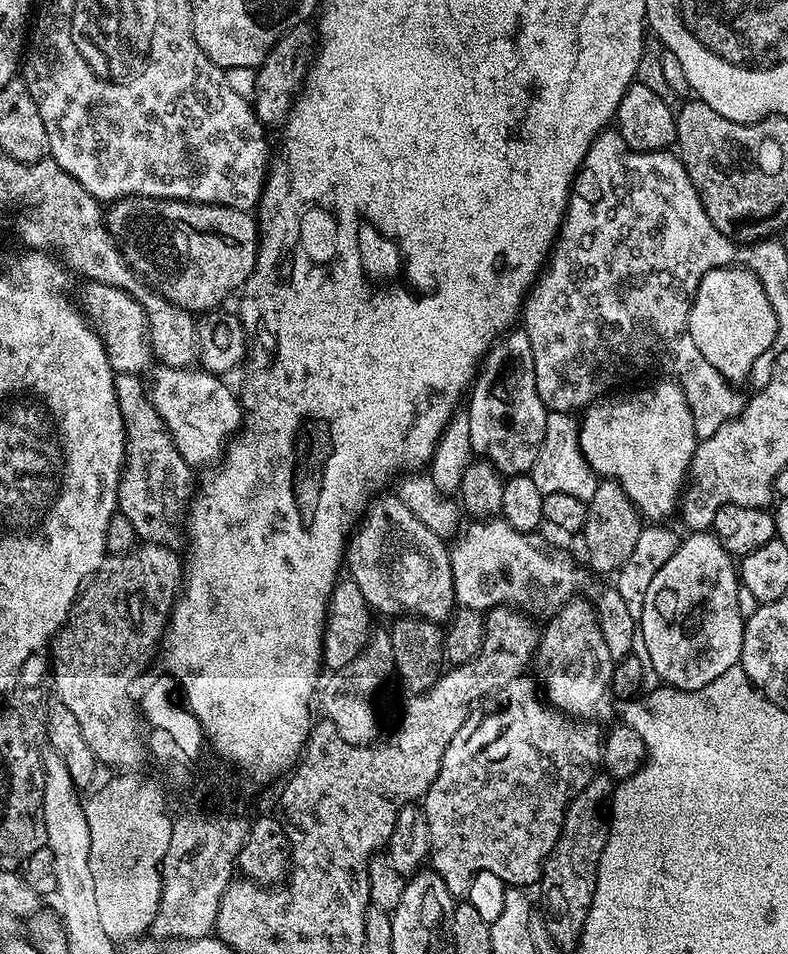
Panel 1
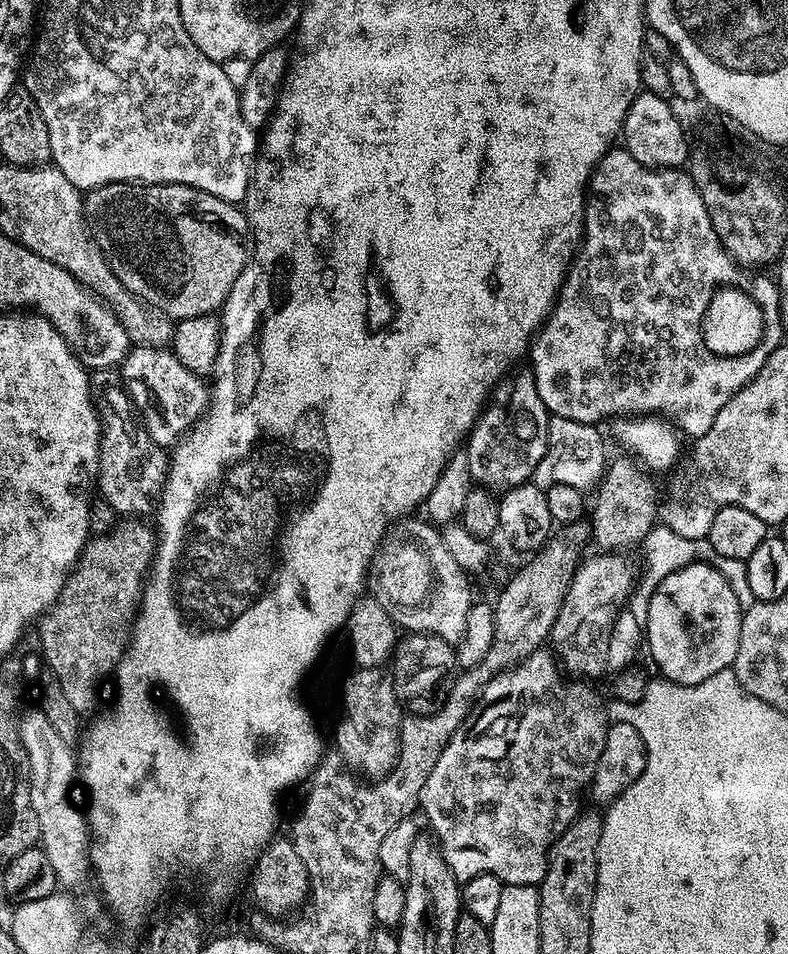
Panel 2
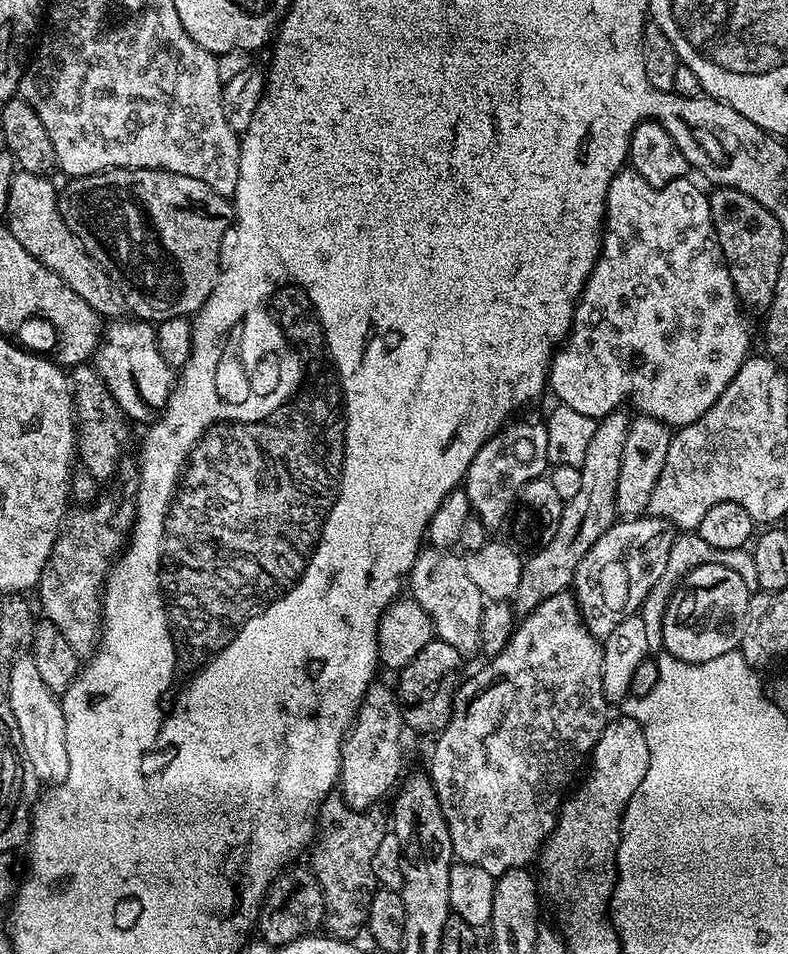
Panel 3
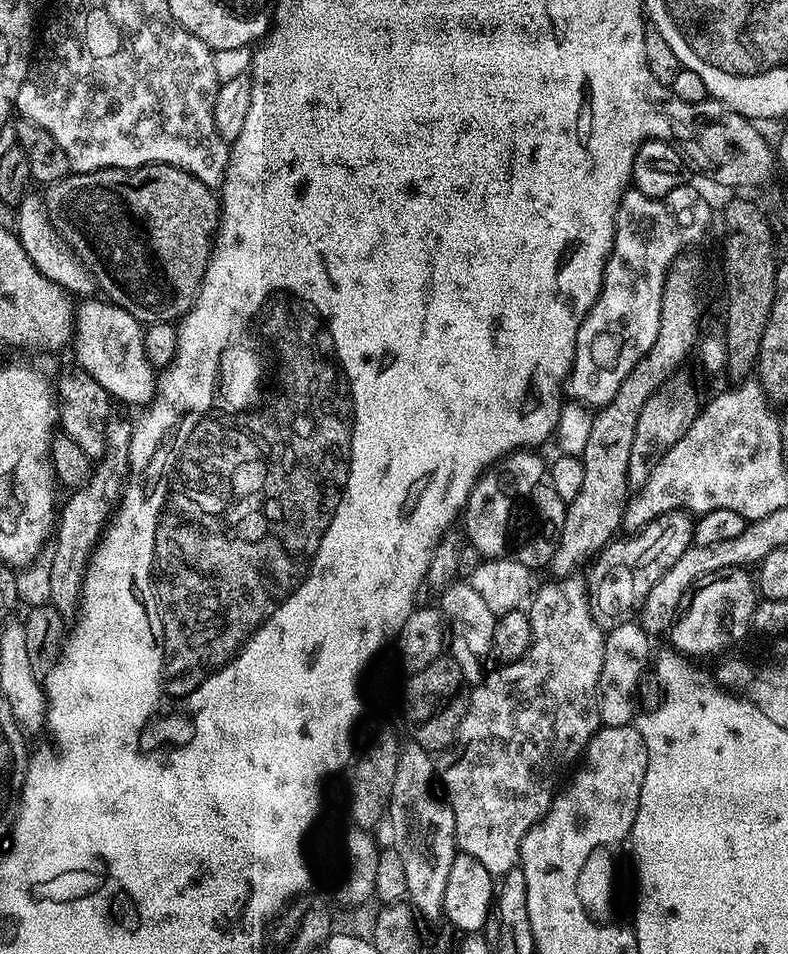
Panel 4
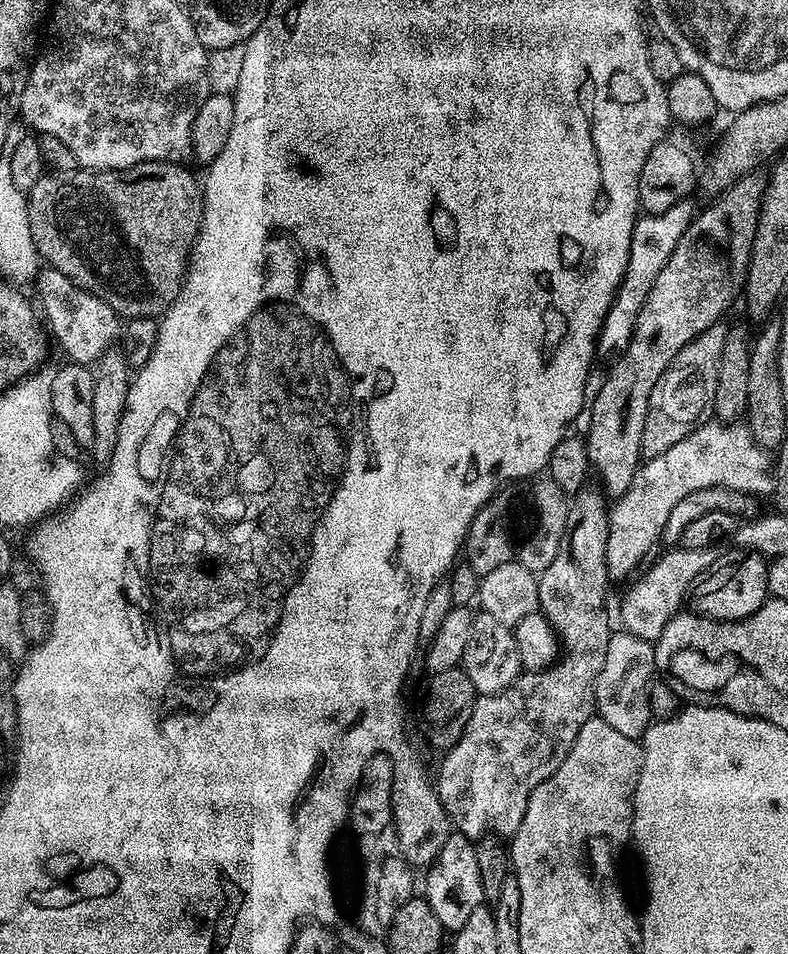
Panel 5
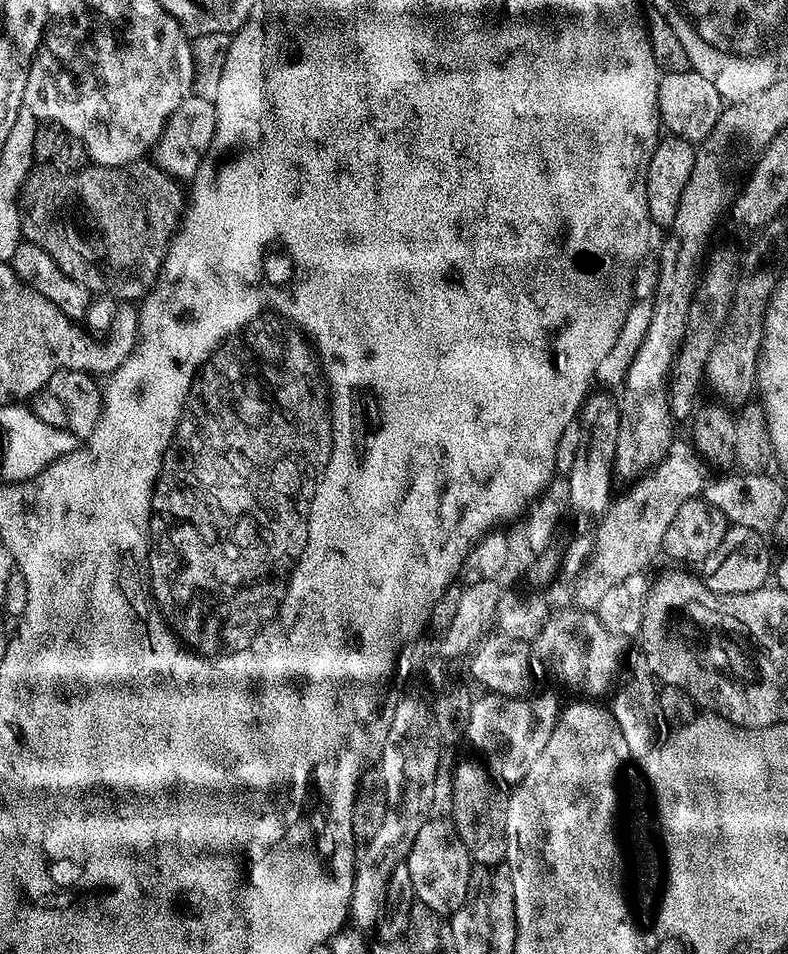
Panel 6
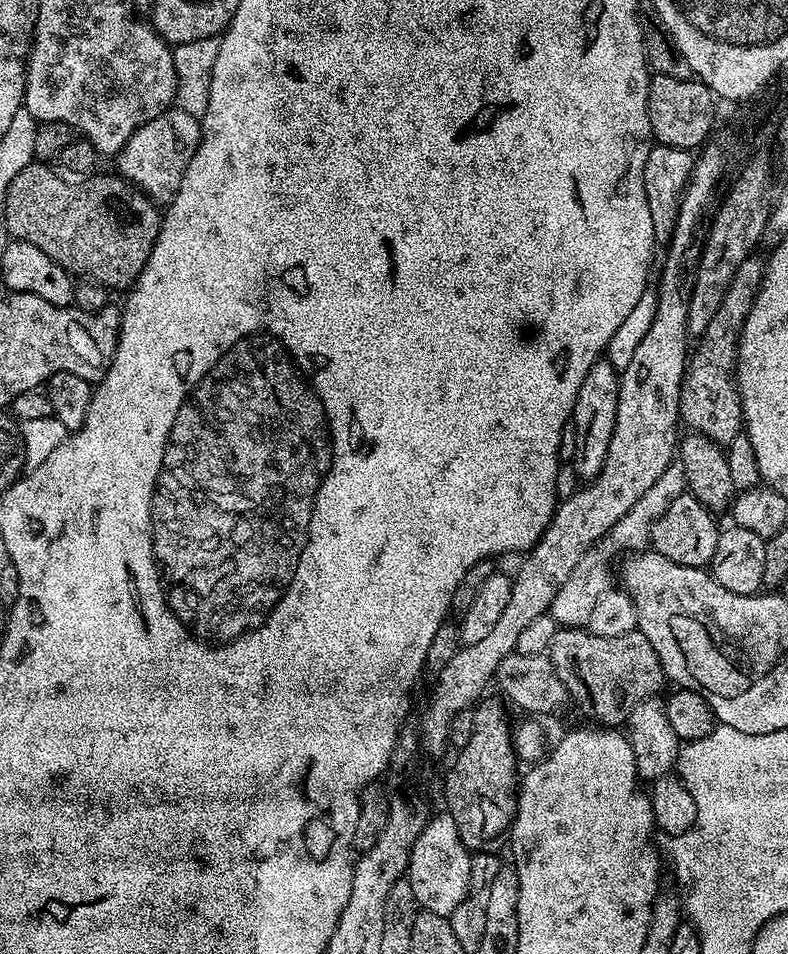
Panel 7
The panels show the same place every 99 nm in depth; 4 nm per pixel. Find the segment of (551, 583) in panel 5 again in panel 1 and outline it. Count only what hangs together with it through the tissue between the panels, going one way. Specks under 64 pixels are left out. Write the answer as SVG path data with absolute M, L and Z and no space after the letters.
M521 678L510 682L507 688L503 689L502 695L499 697L501 700L497 702L496 708L490 709L476 725L473 723L471 726L458 730L458 734L454 734L454 742L450 742L450 746L446 750L442 766L438 772L438 778L434 778L430 790L422 798L422 807L428 819L430 834L432 835L430 864L439 873L442 882L446 882L446 890L450 890L450 894L454 898L467 897L470 882L480 872L498 874L498 878L502 878L505 884L509 886L535 885L544 872L544 861L548 859L550 850L558 842L568 803L601 771L602 732L599 732L592 725L592 722L581 722L579 719L565 716L563 712L557 712L551 704L541 699L538 695L537 685L531 679L529 680L528 678Z

